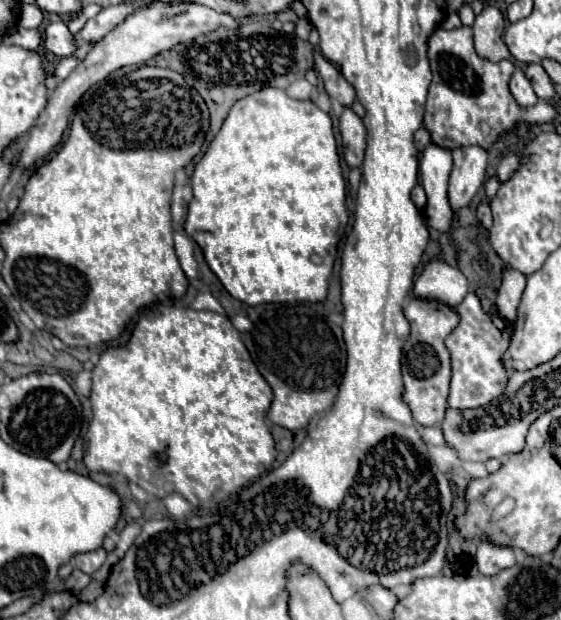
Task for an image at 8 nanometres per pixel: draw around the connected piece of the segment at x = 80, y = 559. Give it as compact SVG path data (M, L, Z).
M97 548L93 552L85 552L85 554L77 554L75 556L75 566L85 572L85 574L93 574L101 568L101 564L105 562L107 552L103 548Z

